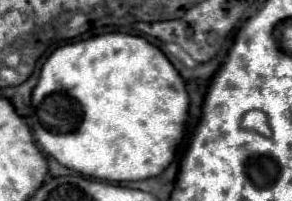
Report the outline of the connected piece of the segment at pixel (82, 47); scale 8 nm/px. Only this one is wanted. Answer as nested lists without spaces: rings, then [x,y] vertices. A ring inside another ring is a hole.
[[[109,32],[89,40],[69,42],[47,58],[33,90],[27,124],[41,150],[61,166],[97,180],[133,182],[159,176],[173,162],[185,134],[187,118],[189,94],[185,80],[169,58],[143,36]]]

